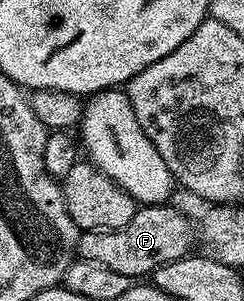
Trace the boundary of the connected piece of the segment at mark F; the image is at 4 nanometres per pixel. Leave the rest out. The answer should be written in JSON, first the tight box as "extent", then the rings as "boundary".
{"extent":[77,204,196,280],"boundary":[[[163,204],[161,206],[139,205],[138,210],[119,230],[84,230],[78,235],[77,257],[84,260],[96,260],[99,264],[108,264],[112,272],[120,272],[120,276],[128,276],[132,280],[142,280],[145,276],[153,275],[156,268],[164,264],[172,264],[172,260],[180,260],[191,253],[190,250],[196,242],[196,226],[186,219],[182,210],[177,210],[174,204]]]}

